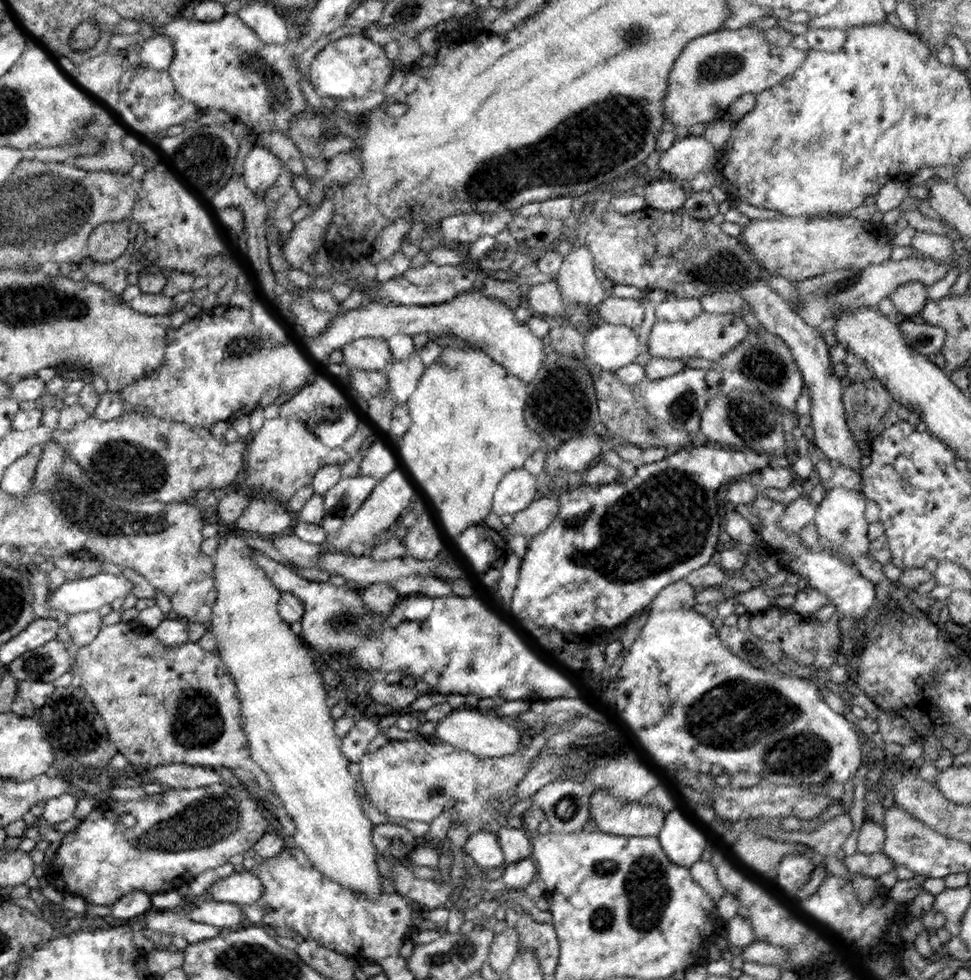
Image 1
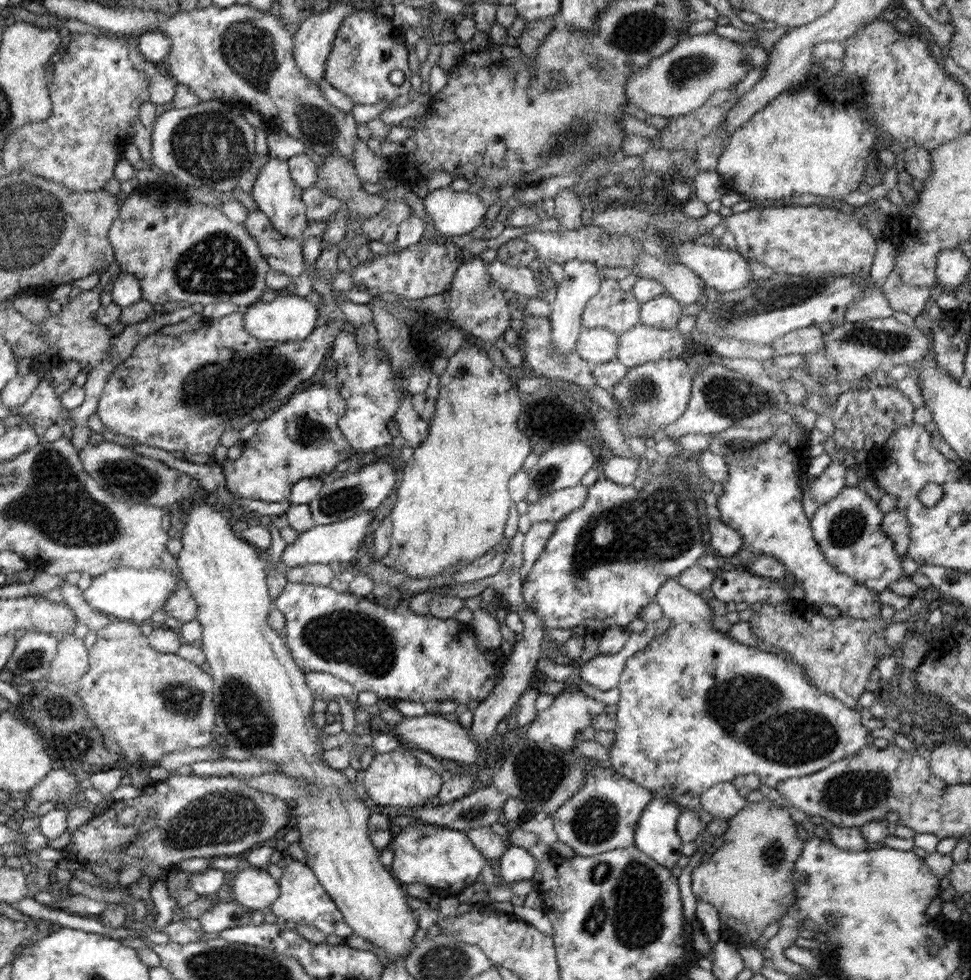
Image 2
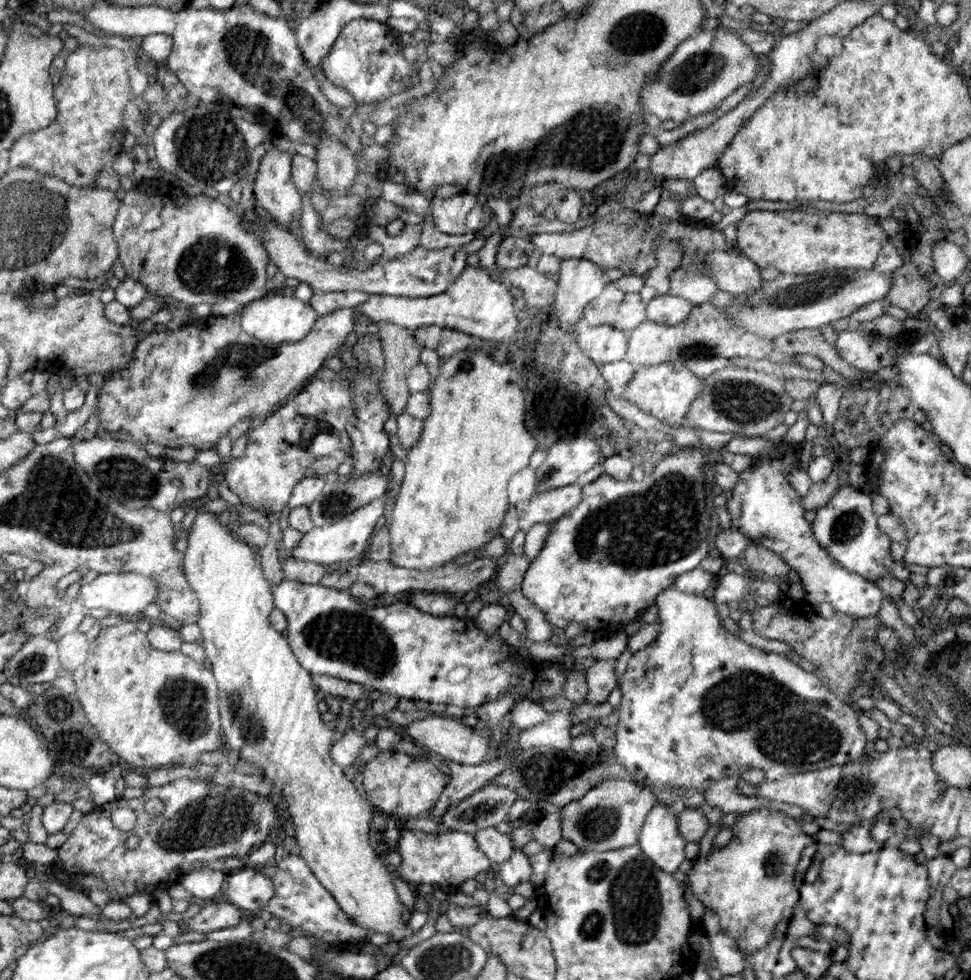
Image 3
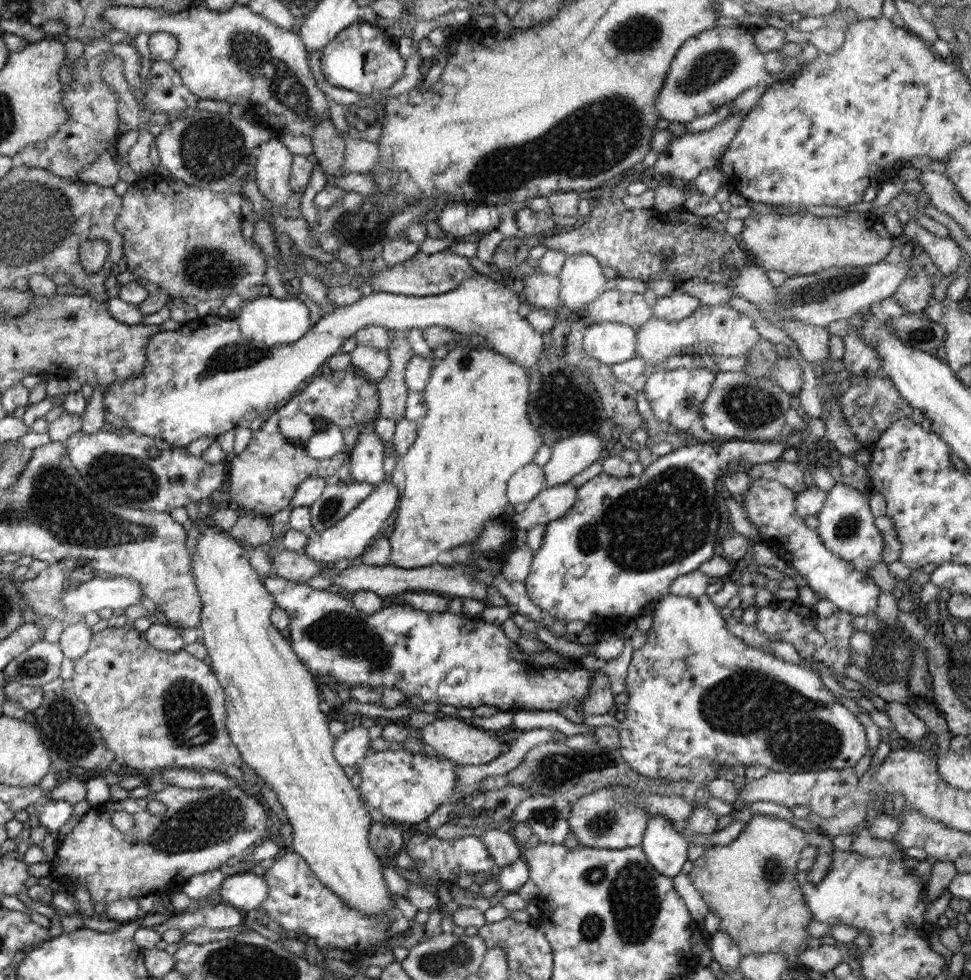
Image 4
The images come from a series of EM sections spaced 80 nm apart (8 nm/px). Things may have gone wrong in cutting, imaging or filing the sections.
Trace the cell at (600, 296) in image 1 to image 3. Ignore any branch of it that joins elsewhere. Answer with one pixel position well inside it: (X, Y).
(579, 282)

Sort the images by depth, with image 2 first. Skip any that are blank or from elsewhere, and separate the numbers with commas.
2, 3, 4, 1

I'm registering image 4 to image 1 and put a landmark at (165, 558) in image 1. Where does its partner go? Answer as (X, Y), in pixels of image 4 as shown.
(156, 566)

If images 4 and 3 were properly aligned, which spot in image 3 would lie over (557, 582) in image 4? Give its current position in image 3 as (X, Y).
(557, 582)

